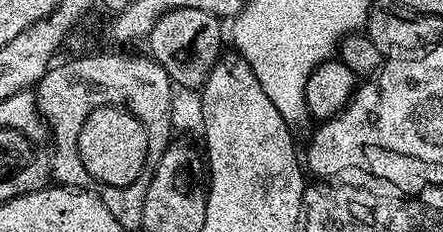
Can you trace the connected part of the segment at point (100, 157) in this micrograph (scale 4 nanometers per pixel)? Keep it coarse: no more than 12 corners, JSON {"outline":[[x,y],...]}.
{"outline":[[95,107],[78,134],[91,179],[132,184],[148,131],[126,108]]}

